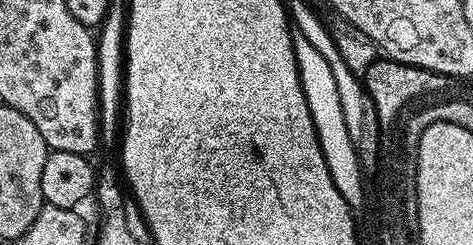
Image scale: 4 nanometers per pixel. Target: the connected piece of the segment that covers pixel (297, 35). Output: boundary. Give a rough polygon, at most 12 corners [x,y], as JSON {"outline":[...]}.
{"outline":[[292,27],[295,63],[334,187],[366,202],[326,57]]}

